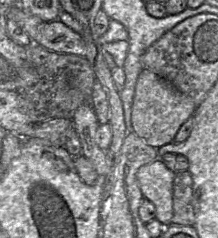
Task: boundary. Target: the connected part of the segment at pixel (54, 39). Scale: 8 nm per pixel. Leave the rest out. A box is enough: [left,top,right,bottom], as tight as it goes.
[33,19,87,56]

